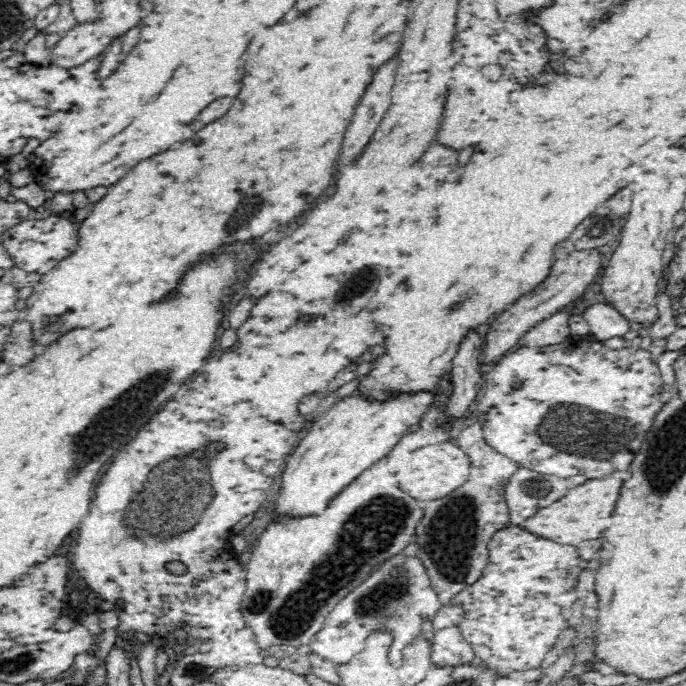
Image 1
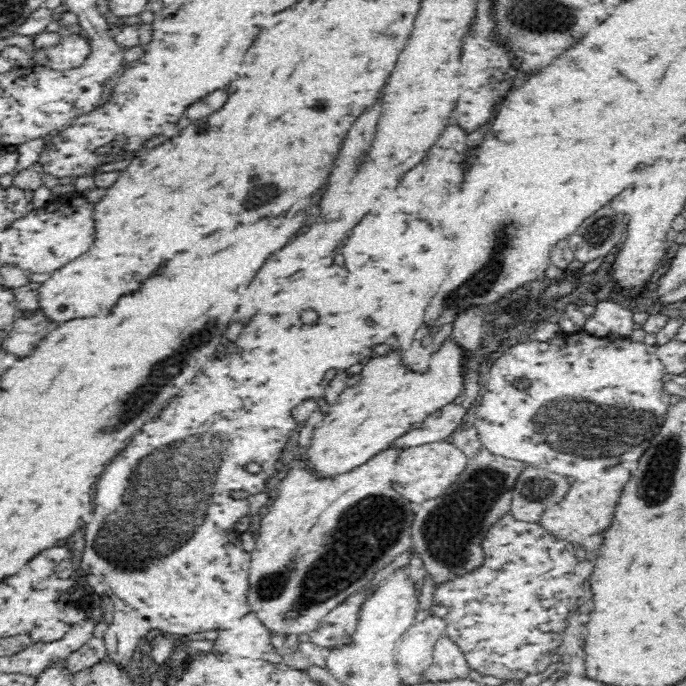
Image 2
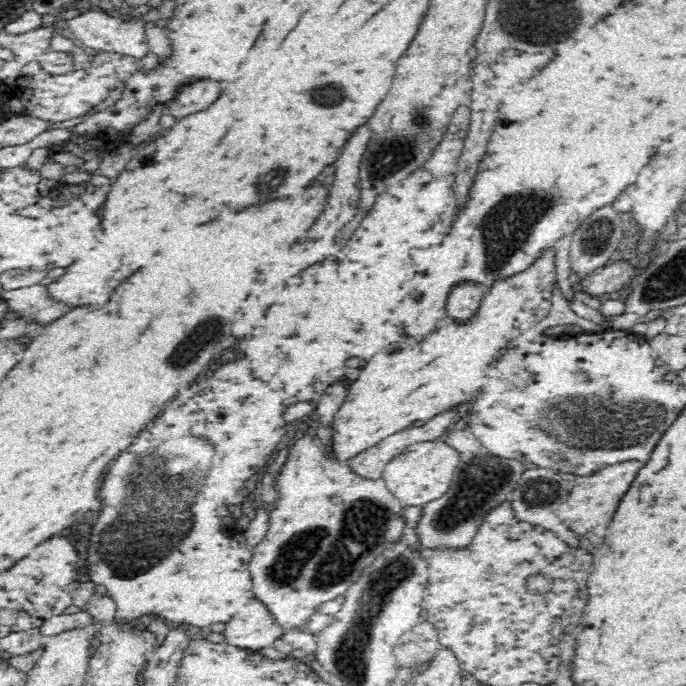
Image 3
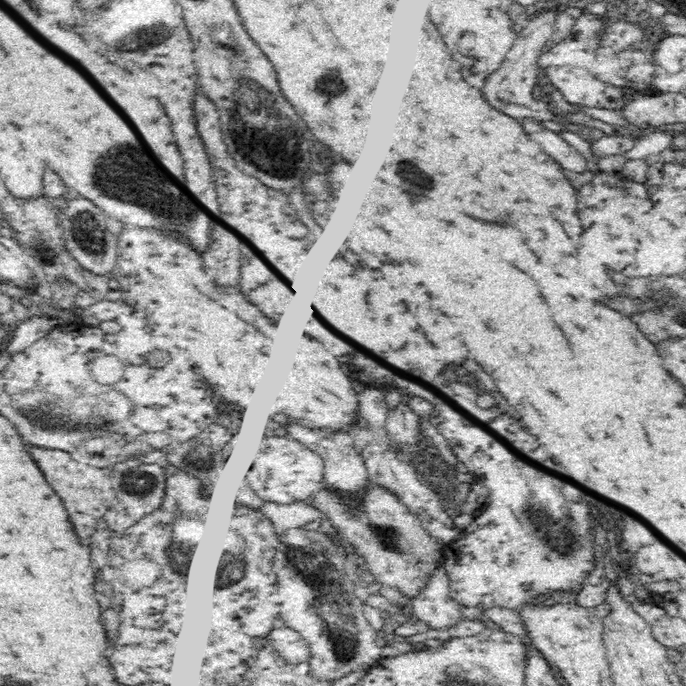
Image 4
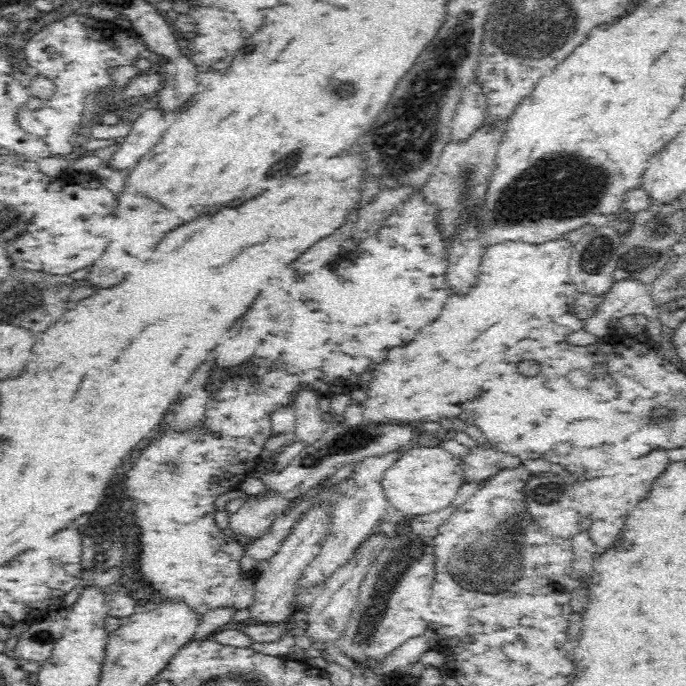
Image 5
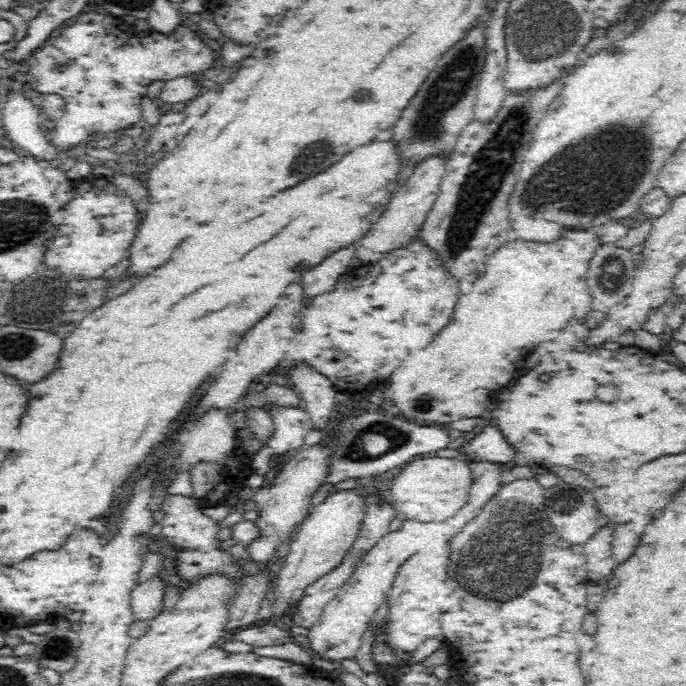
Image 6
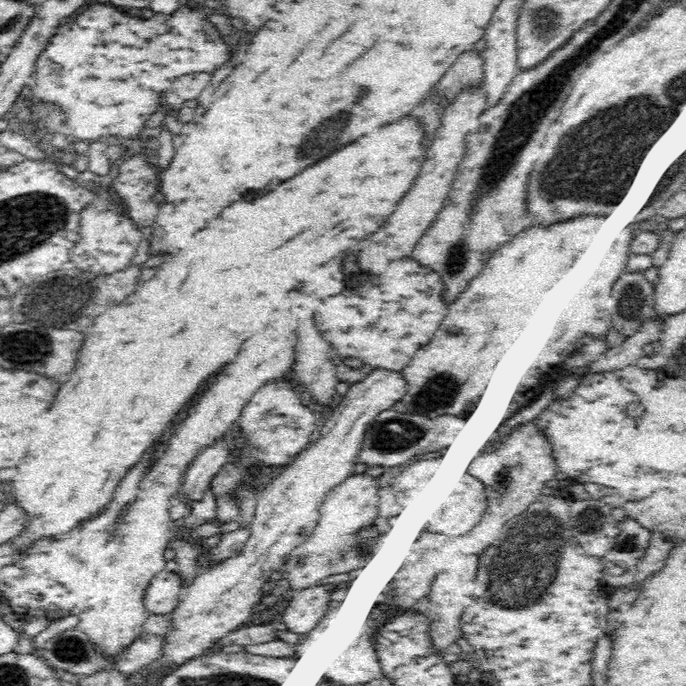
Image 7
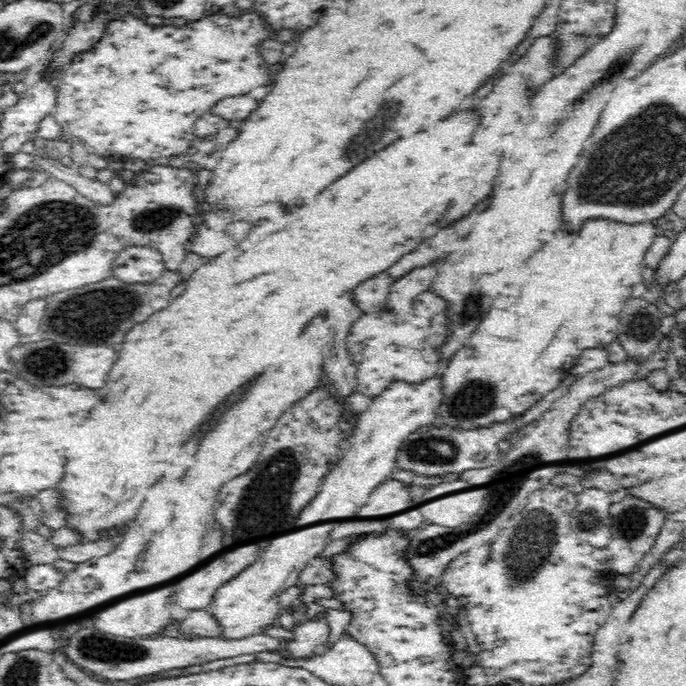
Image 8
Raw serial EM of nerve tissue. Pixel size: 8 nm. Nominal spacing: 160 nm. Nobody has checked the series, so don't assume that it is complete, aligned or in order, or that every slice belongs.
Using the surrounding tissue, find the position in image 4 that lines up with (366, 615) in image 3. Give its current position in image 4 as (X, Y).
(331, 613)

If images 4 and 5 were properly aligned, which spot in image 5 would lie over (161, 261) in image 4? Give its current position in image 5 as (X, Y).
(521, 272)

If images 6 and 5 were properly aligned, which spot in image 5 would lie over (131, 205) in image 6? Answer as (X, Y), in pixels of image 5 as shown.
(131, 205)

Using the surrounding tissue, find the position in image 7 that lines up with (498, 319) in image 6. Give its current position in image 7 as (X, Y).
(489, 312)

